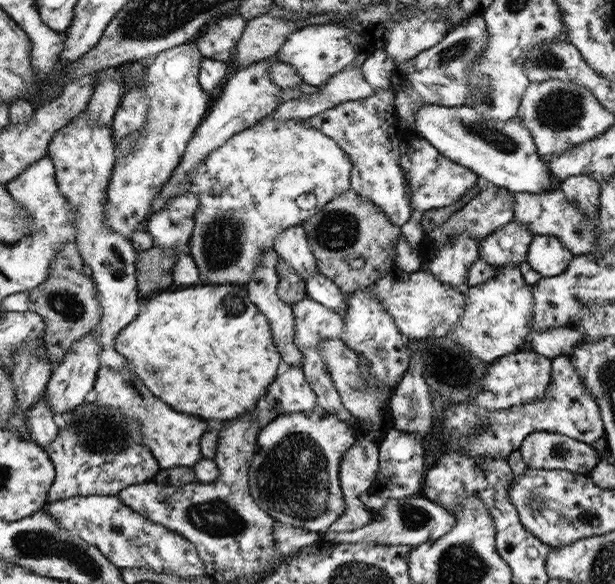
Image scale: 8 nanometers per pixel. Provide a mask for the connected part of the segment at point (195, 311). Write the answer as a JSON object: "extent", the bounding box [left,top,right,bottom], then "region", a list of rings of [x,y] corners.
{"extent":[115,284,283,422],"region":[[[246,284],[190,285],[160,293],[120,332],[115,349],[132,364],[132,371],[154,396],[164,400],[176,412],[200,416],[204,421],[226,422],[248,414],[266,394],[268,386],[280,376],[283,354],[275,345],[270,319],[248,298]]]}

